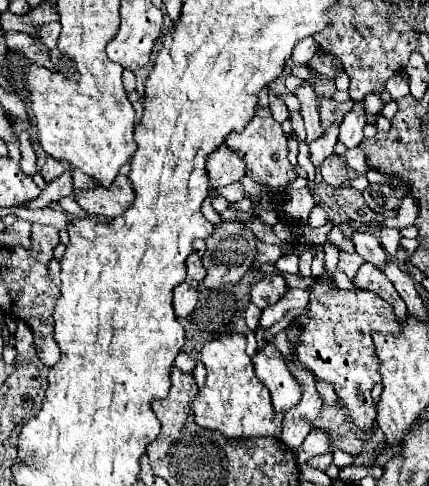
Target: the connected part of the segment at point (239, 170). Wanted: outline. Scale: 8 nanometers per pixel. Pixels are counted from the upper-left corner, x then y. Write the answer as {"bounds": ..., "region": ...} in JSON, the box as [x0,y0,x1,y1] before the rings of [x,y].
{"bounds":[207,146,245,188],"region":[[[219,146],[207,160],[207,176],[211,188],[223,188],[245,176],[245,164],[227,146]]]}

